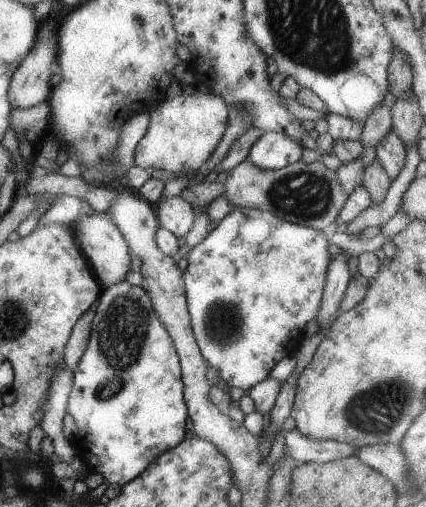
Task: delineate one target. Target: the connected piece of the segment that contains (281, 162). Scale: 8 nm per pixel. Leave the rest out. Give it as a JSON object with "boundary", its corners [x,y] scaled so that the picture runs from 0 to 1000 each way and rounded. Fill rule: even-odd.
{"boundary":[[[620,260],[585,294],[580,314],[610,333],[643,337],[695,321],[714,296],[671,260]]]}

